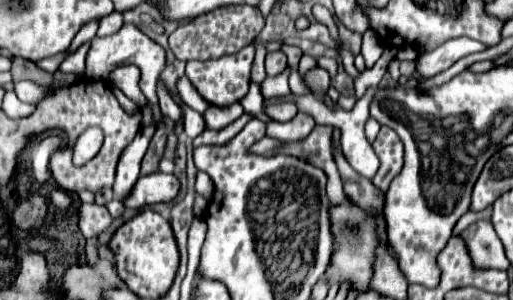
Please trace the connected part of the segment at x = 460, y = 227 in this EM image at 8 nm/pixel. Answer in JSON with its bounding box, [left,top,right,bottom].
[453,208,491,236]

